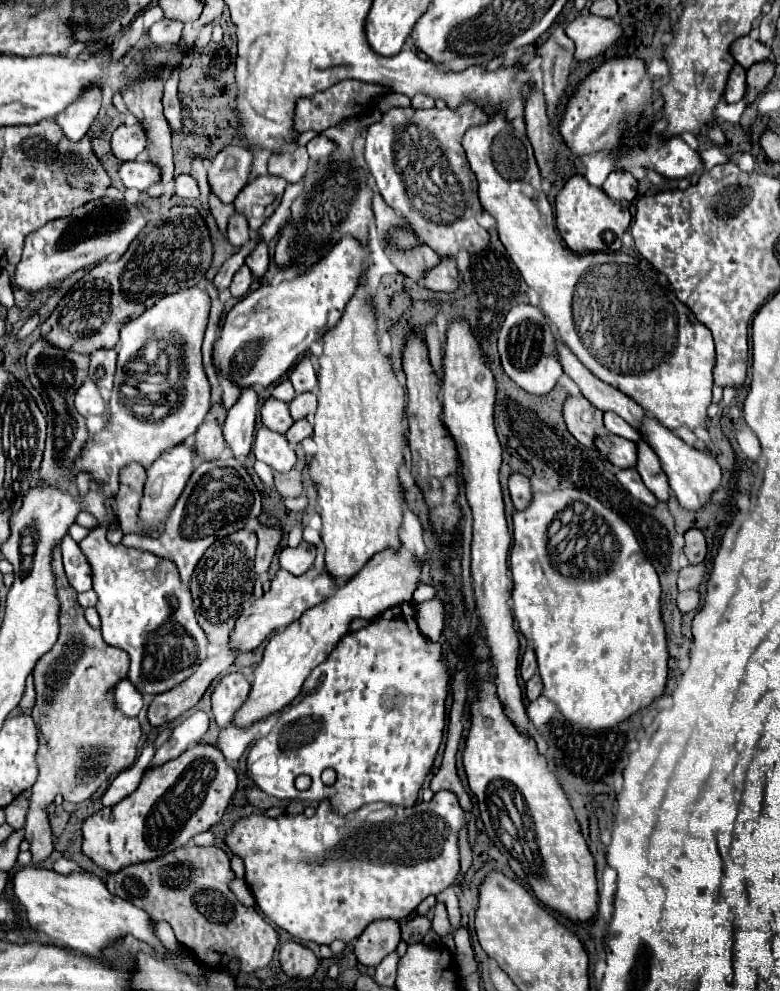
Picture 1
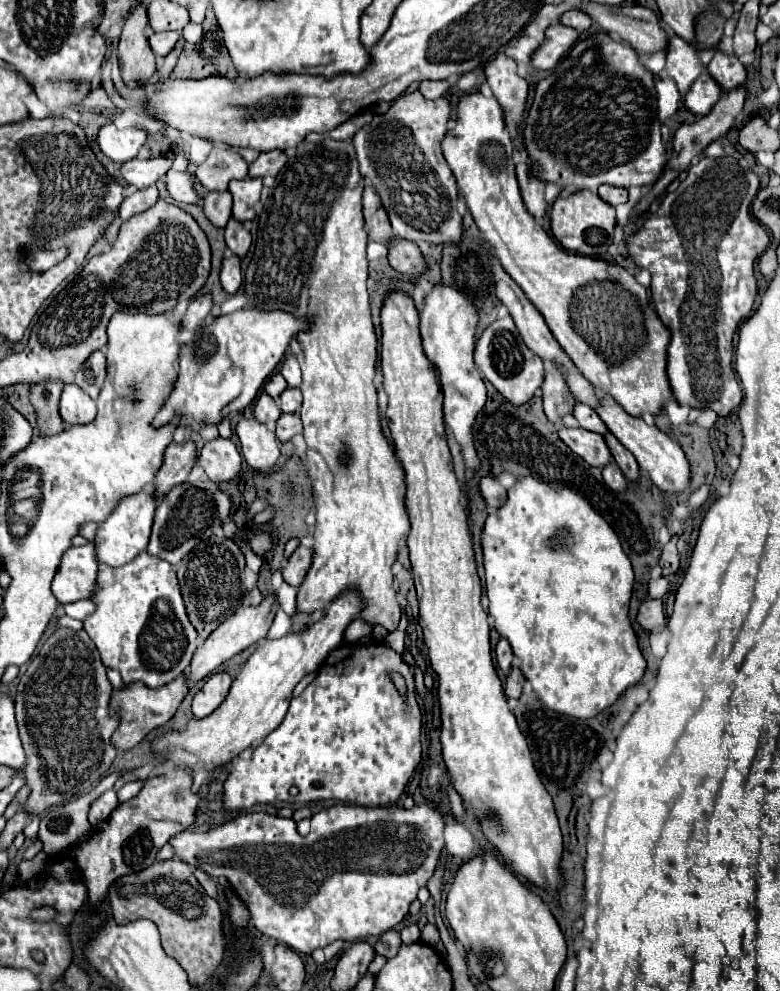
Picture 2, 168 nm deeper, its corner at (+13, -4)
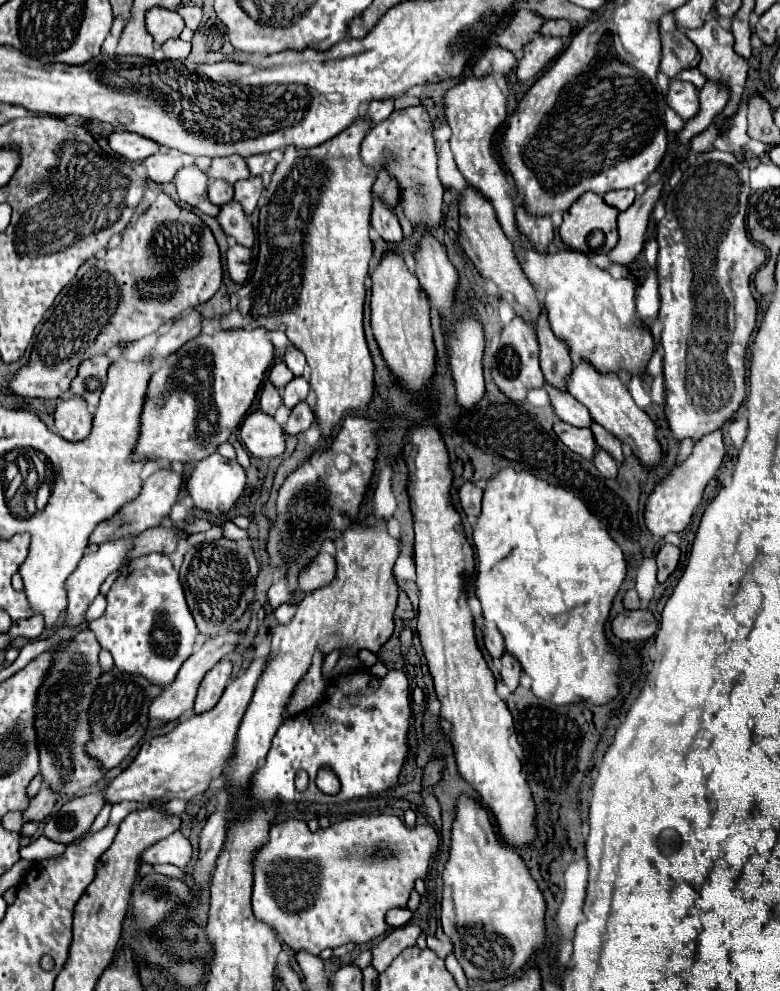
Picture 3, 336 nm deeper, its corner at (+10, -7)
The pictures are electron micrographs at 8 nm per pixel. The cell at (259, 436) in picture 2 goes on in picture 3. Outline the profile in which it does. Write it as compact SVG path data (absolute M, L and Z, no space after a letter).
M262 410L250 412L242 426L240 426L240 438L246 450L256 458L276 458L284 452L286 440L282 426Z

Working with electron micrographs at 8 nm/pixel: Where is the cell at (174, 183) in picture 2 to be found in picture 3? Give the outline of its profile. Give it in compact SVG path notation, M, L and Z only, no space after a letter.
M188 166L188 168L182 168L178 174L176 174L176 180L174 180L176 188L178 188L178 196L184 204L190 204L198 210L202 210L204 214L210 214L210 216L218 216L220 208L216 204L212 204L208 200L208 194L206 194L206 186L208 186L208 176L198 168L198 166Z

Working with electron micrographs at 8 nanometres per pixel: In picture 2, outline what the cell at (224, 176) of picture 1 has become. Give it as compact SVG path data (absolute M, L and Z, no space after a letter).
M215 147L211 155L197 167L197 179L207 191L227 191L229 181L247 177L247 163L231 147Z

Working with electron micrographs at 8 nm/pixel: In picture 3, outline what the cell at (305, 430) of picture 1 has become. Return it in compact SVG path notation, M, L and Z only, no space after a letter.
M304 400L304 402L300 402L300 404L296 404L292 408L292 414L290 414L288 422L286 422L286 434L300 434L300 432L304 432L304 430L310 428L310 424L314 420L316 420L314 418L314 410Z

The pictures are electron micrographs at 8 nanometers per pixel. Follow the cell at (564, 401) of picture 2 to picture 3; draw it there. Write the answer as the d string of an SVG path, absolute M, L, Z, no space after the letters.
M542 308L542 312L540 312L538 324L536 324L536 334L538 334L538 344L540 344L540 366L542 366L546 382L556 384L556 388L566 390L564 380L572 368L572 360L570 360L568 344L554 336L554 332L548 324L546 308Z

